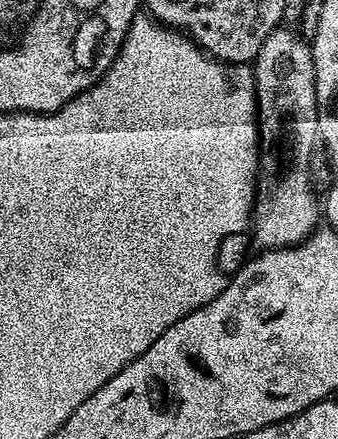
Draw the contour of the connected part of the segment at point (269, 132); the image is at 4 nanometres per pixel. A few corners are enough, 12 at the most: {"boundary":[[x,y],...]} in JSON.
{"boundary":[[275,28],[252,61],[261,153],[252,233],[320,224],[313,47]]}

